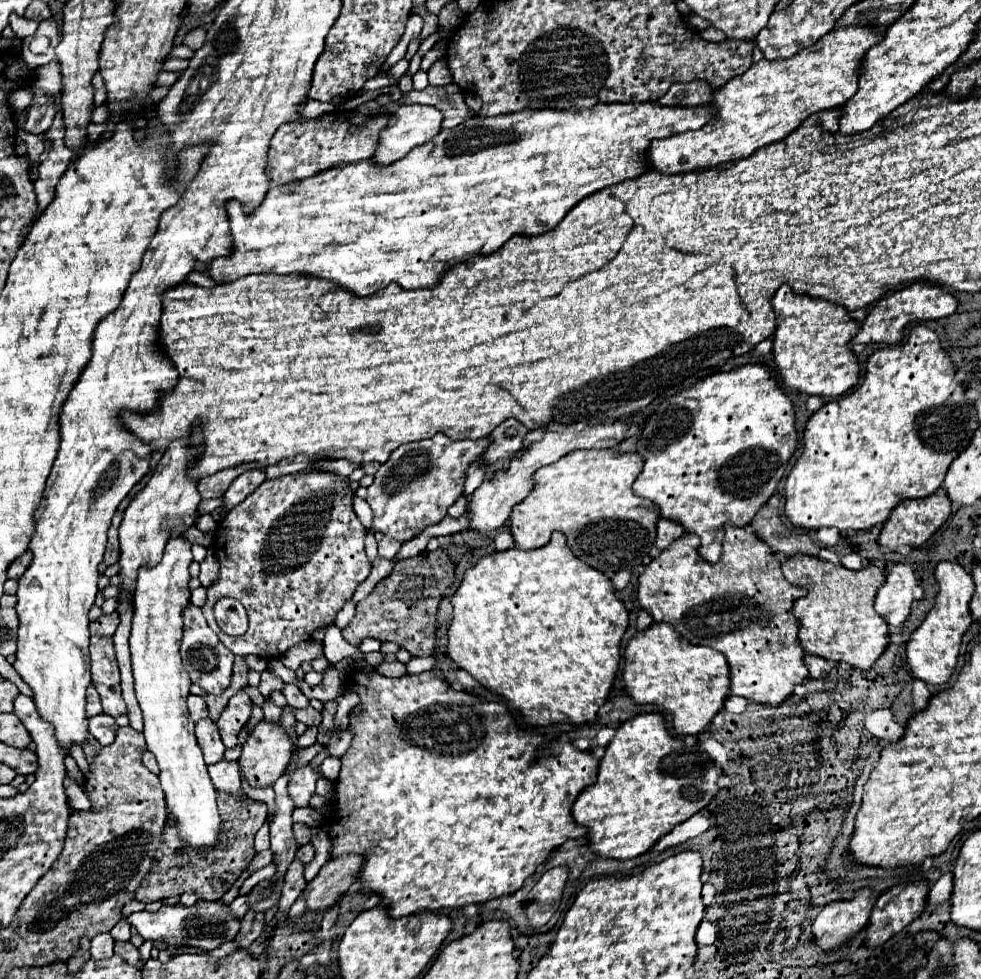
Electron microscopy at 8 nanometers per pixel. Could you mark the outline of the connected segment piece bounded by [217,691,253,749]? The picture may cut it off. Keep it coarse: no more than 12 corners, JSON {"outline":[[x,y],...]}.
{"outline":[[245,691],[229,699],[217,727],[227,749],[237,745],[241,727],[251,717]]}

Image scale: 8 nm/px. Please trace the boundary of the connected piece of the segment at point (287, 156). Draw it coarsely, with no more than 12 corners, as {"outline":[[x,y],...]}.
{"outline":[[389,117],[285,123],[267,173],[287,185],[375,153]]}

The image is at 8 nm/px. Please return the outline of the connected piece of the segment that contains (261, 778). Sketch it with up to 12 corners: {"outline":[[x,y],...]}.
{"outline":[[281,723],[255,725],[239,757],[255,787],[285,773],[295,745]]}

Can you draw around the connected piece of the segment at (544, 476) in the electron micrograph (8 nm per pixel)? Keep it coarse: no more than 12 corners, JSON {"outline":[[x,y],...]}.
{"outline":[[573,451],[535,473],[515,547],[563,531],[613,577],[649,561],[659,507],[643,457]]}

